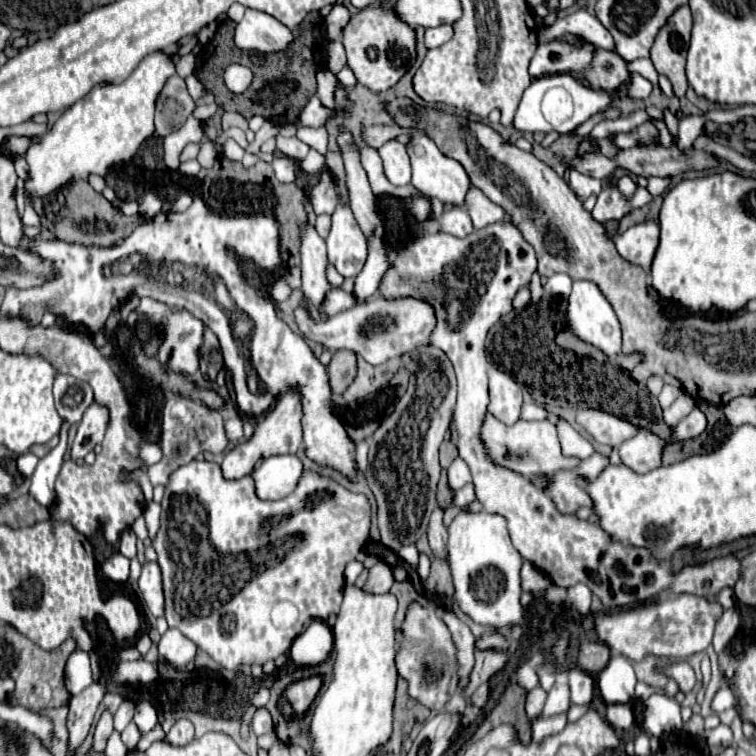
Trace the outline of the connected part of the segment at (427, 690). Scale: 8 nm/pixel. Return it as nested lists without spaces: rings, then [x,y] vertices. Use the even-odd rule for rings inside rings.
[[[417,602],[409,604],[405,620],[397,634],[397,672],[409,682],[409,694],[429,710],[445,708],[449,698],[457,692],[457,648],[451,634],[435,610]],[[439,656],[439,658],[437,658]]]

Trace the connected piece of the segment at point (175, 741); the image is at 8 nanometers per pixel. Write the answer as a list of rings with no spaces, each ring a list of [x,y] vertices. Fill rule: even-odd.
[[[179,718],[171,732],[167,734],[167,740],[173,744],[173,746],[185,746],[193,740],[193,724],[187,720],[187,718]]]

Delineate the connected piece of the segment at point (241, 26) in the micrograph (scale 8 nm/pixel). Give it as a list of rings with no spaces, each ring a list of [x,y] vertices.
[[[247,10],[243,20],[235,28],[235,46],[245,52],[285,52],[293,40],[295,38],[291,30],[273,16],[267,16],[265,12]]]

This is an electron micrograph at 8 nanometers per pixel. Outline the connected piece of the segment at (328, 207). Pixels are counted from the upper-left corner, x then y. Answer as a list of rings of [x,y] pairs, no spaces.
[[[323,172],[321,182],[311,190],[311,202],[313,202],[315,214],[331,214],[335,210],[337,192],[329,172]]]

